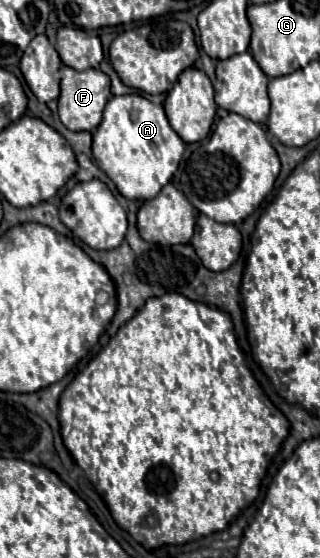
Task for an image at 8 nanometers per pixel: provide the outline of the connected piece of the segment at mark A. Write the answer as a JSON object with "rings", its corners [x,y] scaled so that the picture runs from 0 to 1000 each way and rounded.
{"rings":[[[413,167],[338,177],[319,220],[294,238],[288,271],[306,299],[363,328],[394,357],[481,357],[550,310],[575,253],[531,228],[506,188],[481,188],[456,174]]]}

